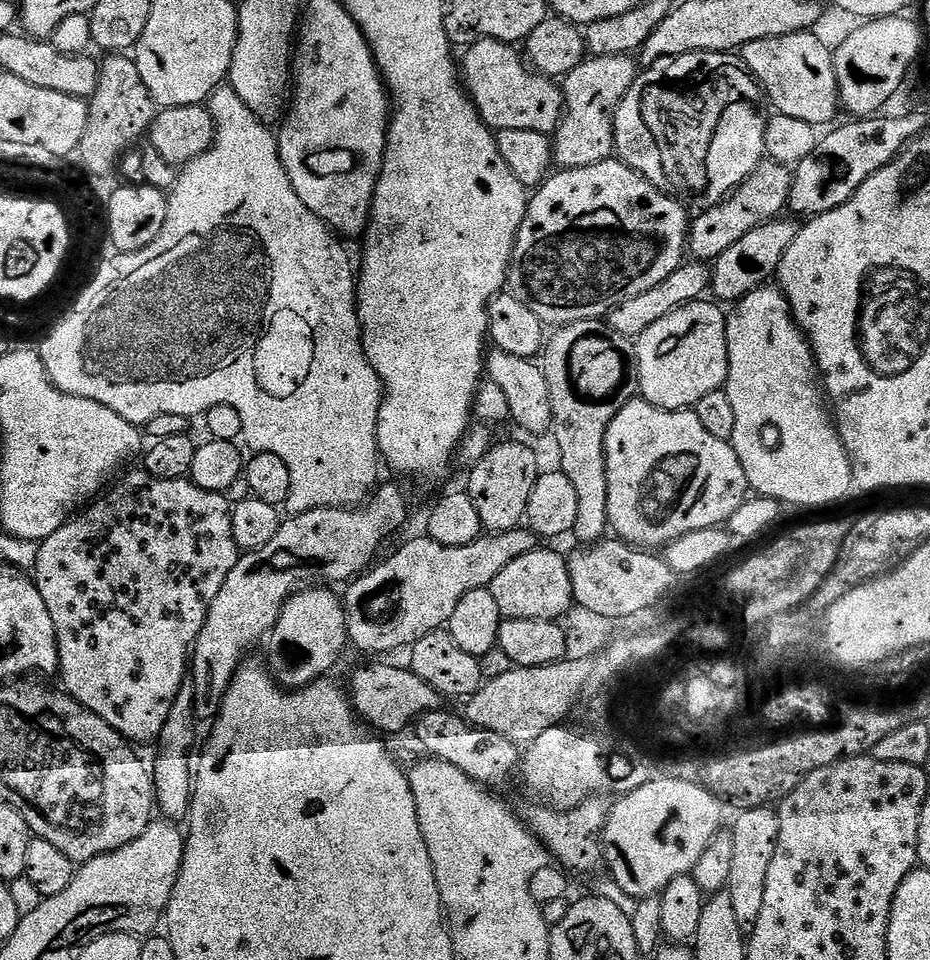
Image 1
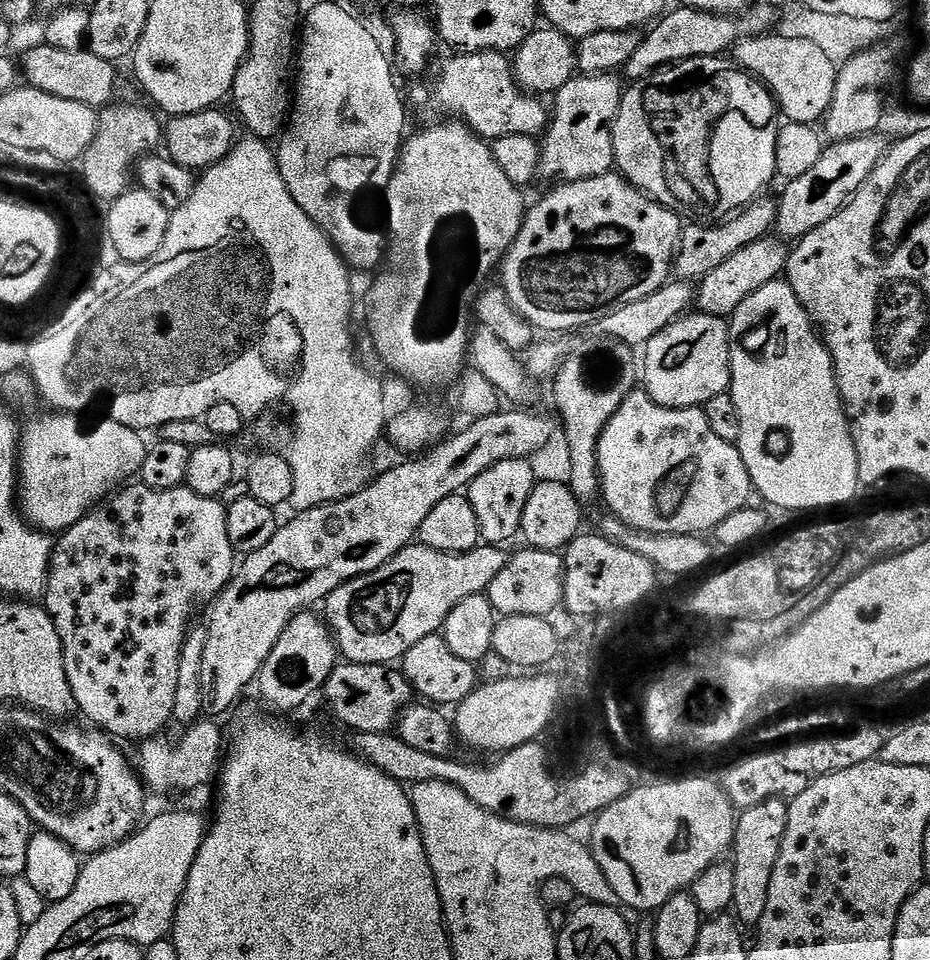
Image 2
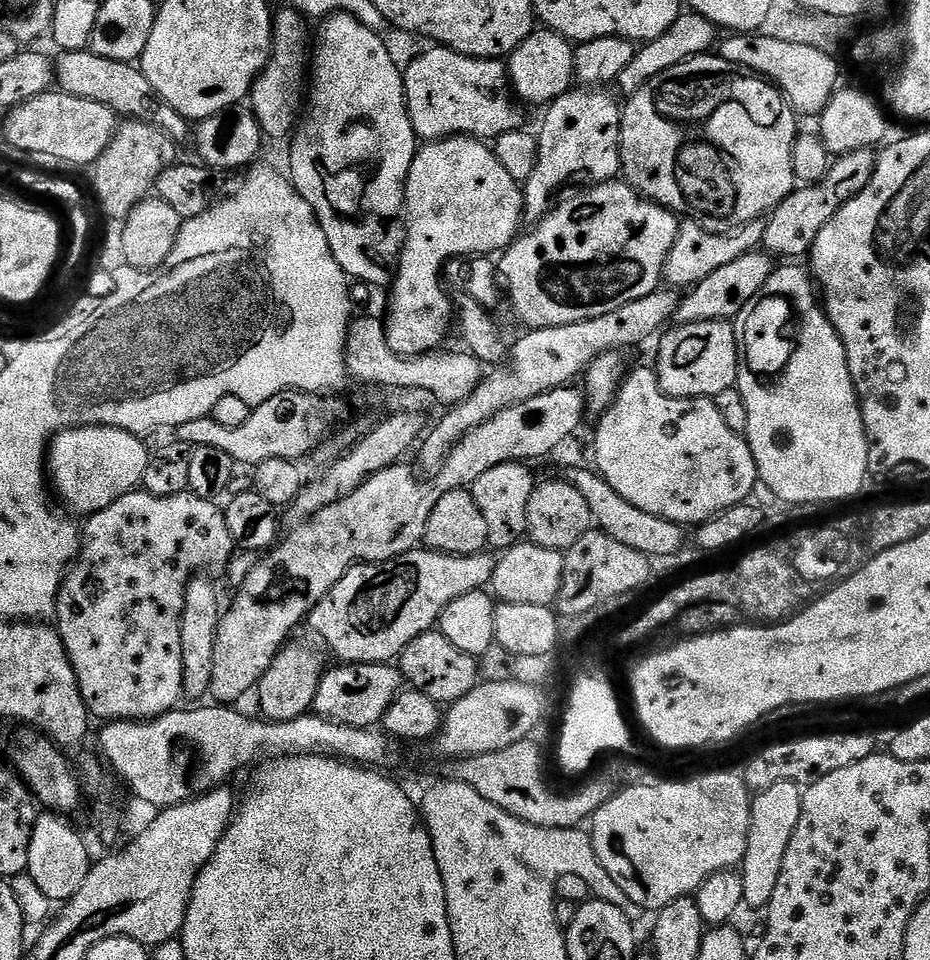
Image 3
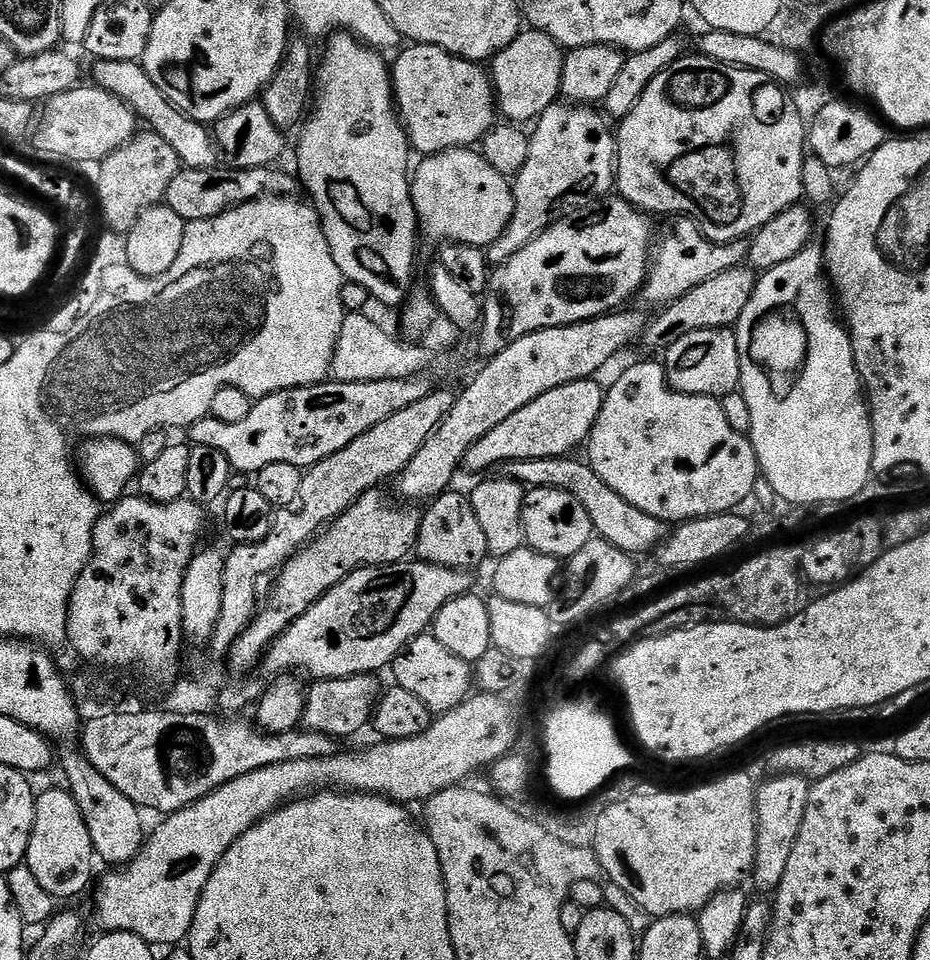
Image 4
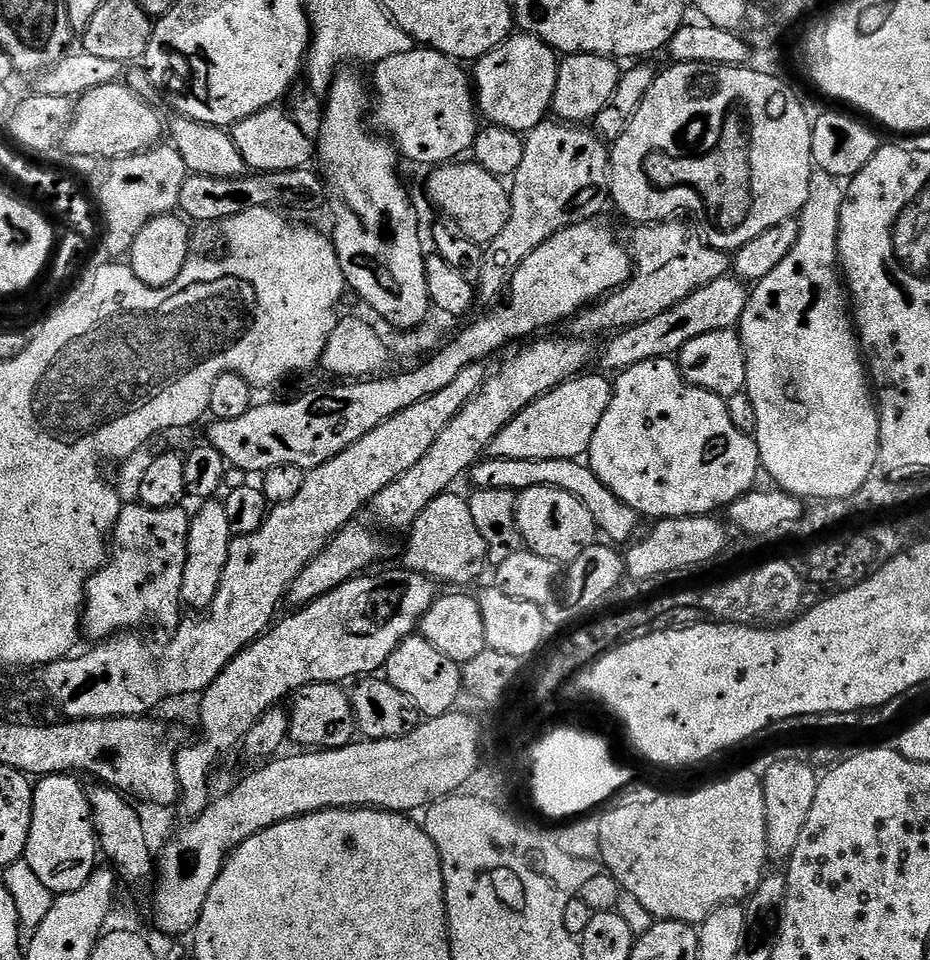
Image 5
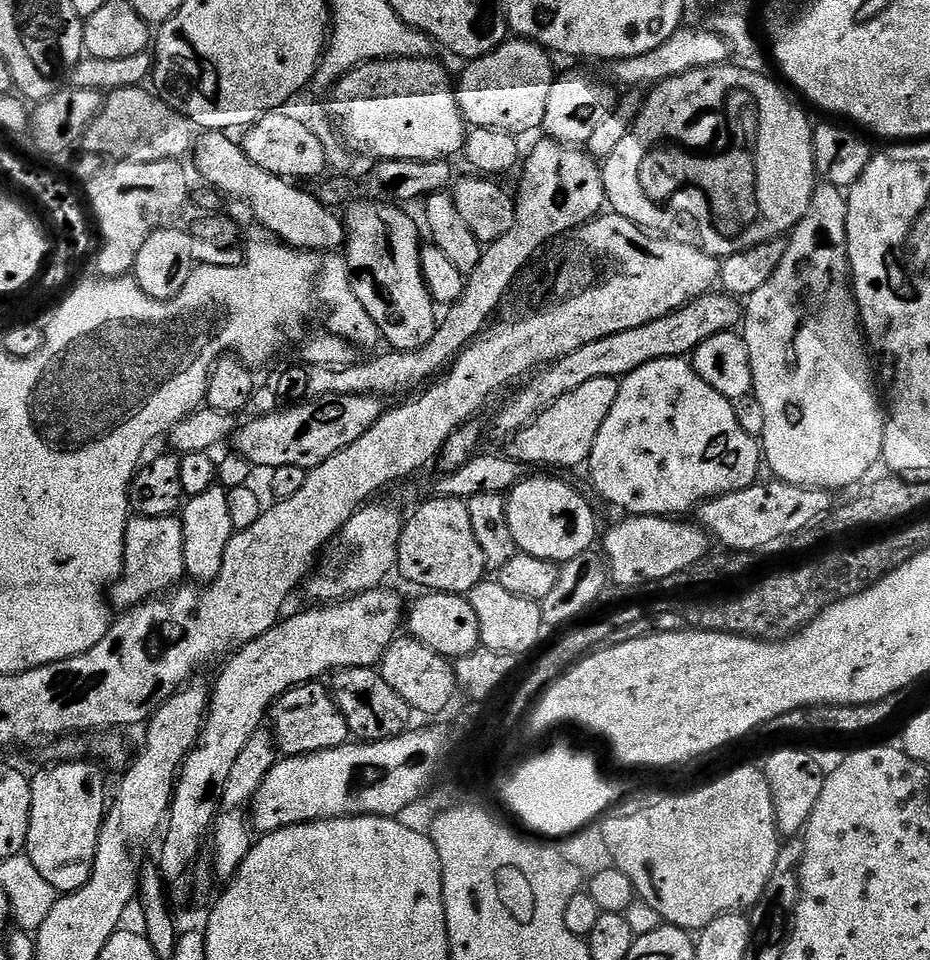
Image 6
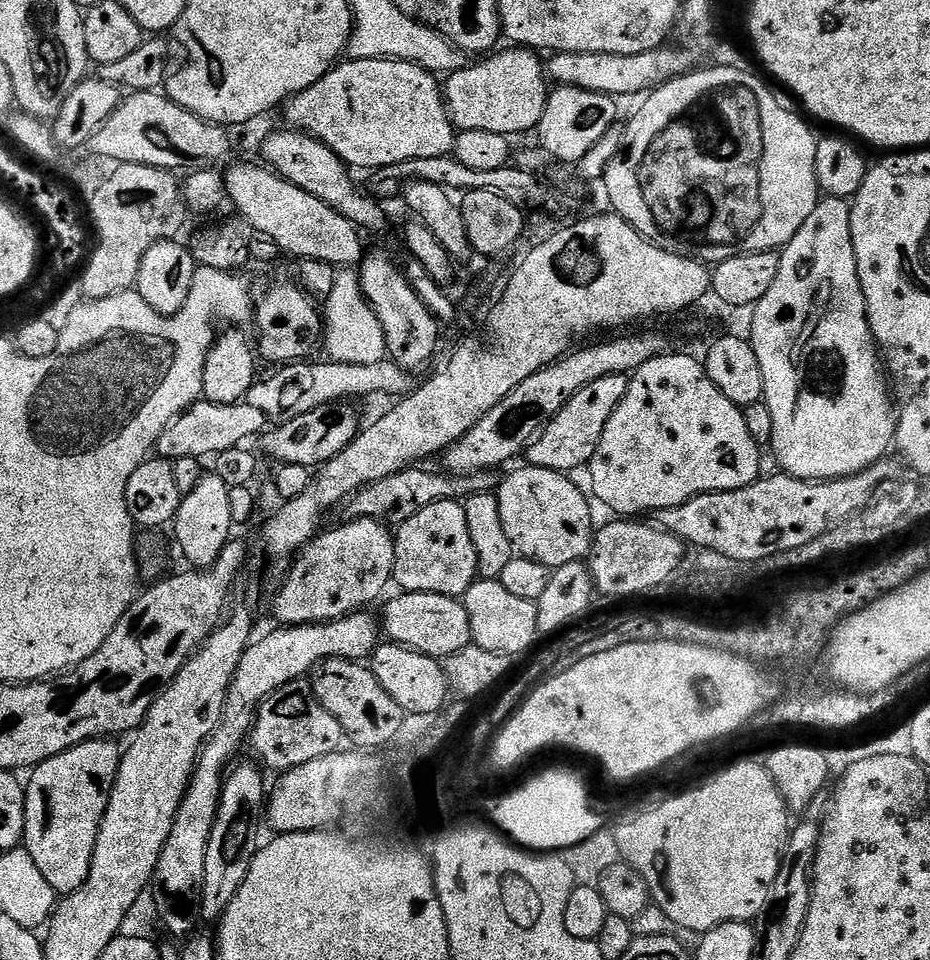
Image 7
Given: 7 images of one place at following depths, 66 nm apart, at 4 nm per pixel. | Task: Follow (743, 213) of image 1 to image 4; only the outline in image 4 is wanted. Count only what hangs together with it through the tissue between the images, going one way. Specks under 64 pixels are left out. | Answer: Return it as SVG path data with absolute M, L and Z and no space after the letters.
M680 218L675 221L672 232L659 237L650 260L648 279L645 280L642 296L655 306L673 304L682 294L690 294L694 286L702 286L706 278L714 278L714 274L722 274L722 270L739 268L748 258L748 240L729 240L717 242L708 240L704 233L692 220Z

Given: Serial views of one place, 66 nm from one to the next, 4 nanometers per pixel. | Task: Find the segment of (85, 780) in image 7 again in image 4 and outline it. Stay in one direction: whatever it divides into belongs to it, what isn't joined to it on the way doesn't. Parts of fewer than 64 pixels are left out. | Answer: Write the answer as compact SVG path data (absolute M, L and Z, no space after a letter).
M52 788L44 793L41 791L36 797L36 817L26 866L50 895L55 896L57 901L64 902L71 896L86 891L88 883L90 888L93 883L94 853L90 830L86 830L86 822L82 818L82 810L78 810L78 802L74 802L71 792L60 788Z

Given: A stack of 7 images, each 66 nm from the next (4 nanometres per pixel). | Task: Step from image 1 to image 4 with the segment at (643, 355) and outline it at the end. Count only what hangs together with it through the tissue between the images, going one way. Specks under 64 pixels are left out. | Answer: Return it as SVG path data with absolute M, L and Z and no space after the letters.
M732 328L694 330L694 334L678 338L678 342L671 344L663 356L662 363L664 373L668 376L668 384L677 392L719 398L739 389L740 355Z

